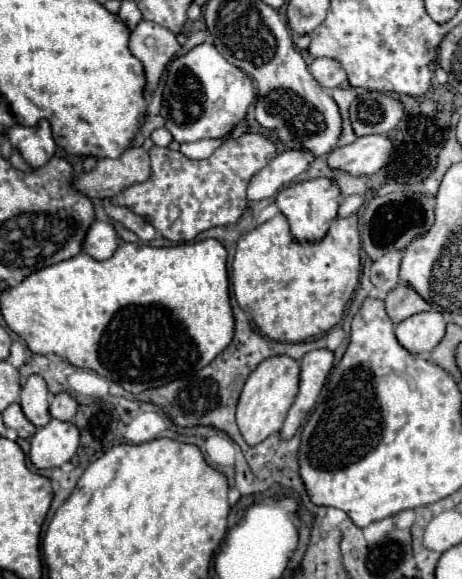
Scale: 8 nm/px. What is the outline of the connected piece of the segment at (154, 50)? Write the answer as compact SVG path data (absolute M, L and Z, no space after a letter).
M140 21L140 25L130 33L130 51L144 65L148 91L154 91L164 67L178 49L180 43L176 41L176 35L154 21Z

